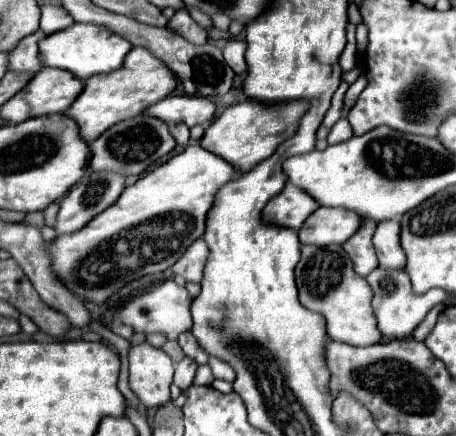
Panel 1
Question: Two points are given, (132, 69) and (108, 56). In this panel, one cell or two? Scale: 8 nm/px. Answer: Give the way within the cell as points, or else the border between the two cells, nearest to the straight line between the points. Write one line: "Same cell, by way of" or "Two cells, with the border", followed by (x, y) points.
Two cells, with the border (85, 82), (94, 75), (111, 73), (119, 69), (124, 64), (125, 58), (133, 49), (133, 46)

